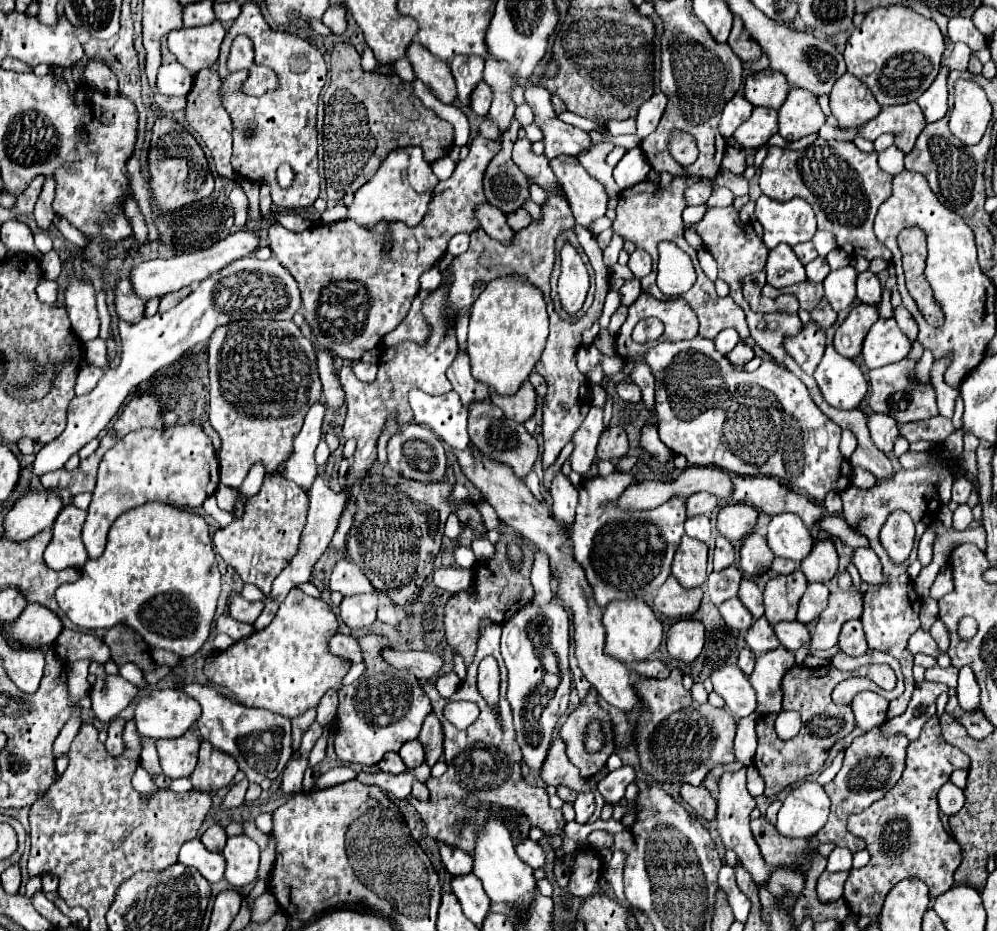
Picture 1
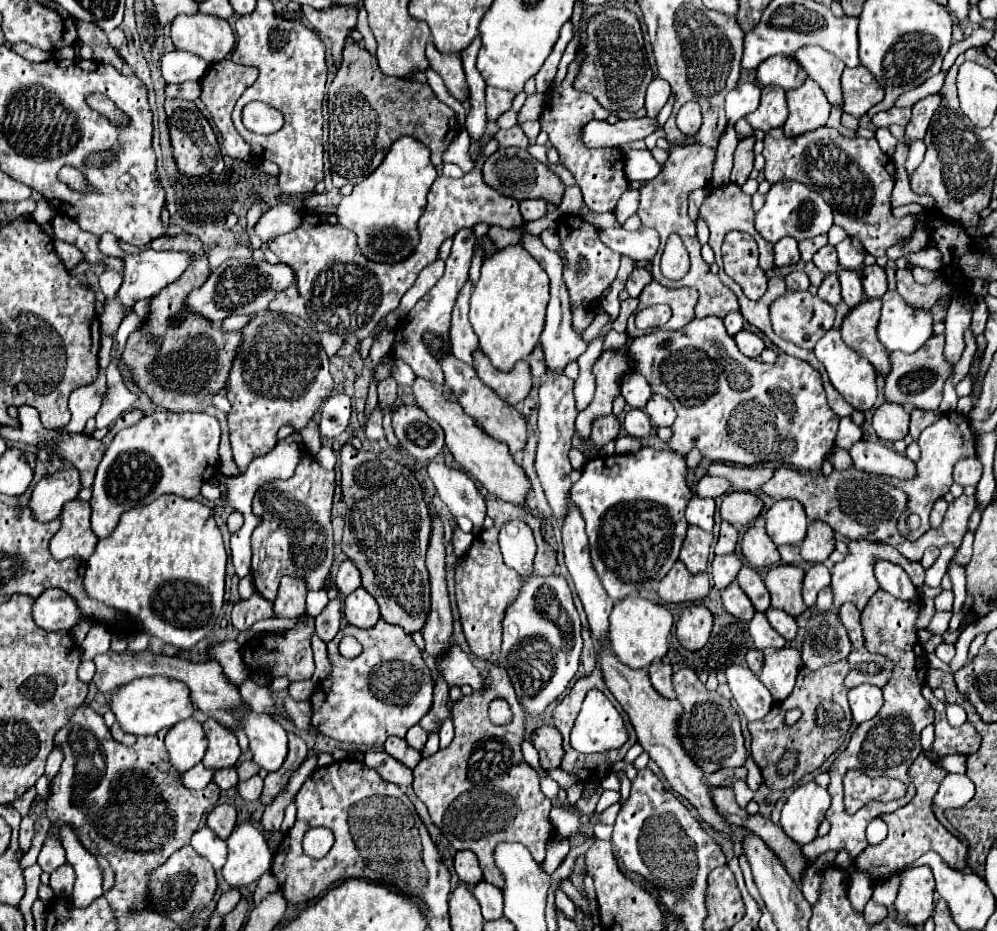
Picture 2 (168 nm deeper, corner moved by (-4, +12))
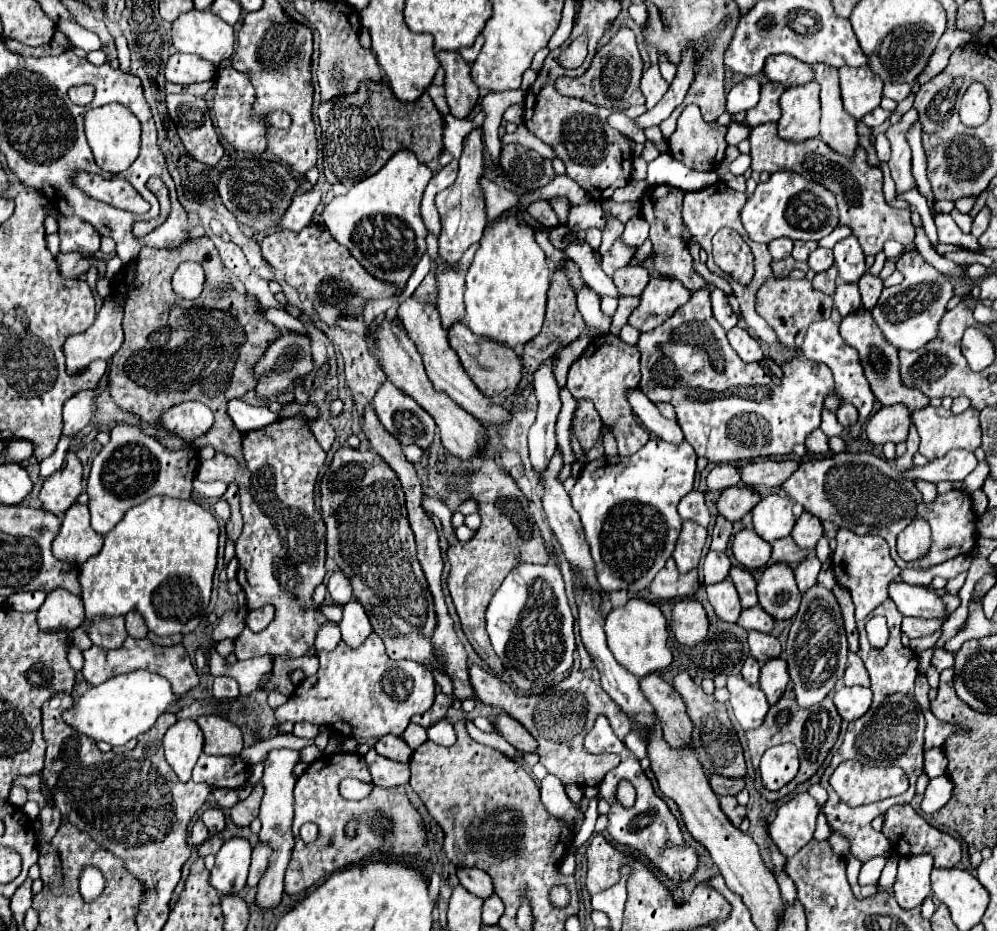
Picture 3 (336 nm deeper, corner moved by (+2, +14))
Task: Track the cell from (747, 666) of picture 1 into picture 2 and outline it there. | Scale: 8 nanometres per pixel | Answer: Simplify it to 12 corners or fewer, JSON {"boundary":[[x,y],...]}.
{"boundary":[[750,649],[746,663],[754,673],[760,671],[764,661],[762,651]]}

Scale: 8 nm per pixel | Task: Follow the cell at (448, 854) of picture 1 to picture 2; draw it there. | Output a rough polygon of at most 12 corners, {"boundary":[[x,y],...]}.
{"boundary":[[458,851],[454,857],[460,881],[476,885],[484,879],[472,851]]}

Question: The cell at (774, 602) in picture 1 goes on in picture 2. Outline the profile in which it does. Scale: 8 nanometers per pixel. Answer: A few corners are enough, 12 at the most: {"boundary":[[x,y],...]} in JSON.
{"boundary":[[776,565],[766,575],[772,607],[792,617],[802,601],[804,571]]}

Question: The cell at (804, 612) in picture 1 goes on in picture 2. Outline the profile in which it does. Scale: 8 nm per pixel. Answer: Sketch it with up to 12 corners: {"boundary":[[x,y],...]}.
{"boundary":[[818,563],[804,575],[802,597],[808,607],[830,585],[830,571]]}

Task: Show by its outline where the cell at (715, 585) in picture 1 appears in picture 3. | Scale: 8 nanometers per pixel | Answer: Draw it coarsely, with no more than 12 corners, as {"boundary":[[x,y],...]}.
{"boundary":[[708,551],[704,583],[720,583],[728,577],[730,557]]}

